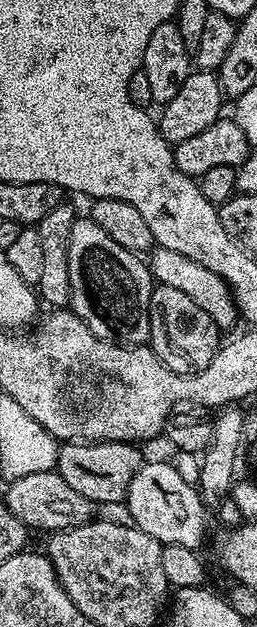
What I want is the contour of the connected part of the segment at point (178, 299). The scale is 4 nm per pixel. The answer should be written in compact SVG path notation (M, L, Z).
M161 284L155 285L150 291L150 349L156 352L158 359L172 372L177 374L195 374L205 368L216 356L220 345L220 331L218 326L192 300L192 296L187 296L180 292L180 288L168 288Z

